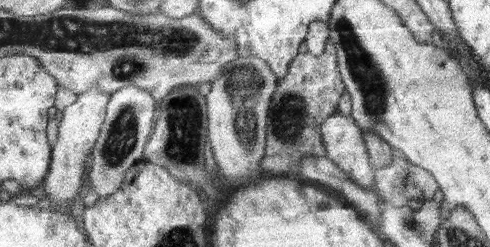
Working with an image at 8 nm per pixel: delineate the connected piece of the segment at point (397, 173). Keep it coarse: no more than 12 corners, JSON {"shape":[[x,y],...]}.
{"shape":[[395,152],[375,170],[389,205],[431,201],[435,176]]}

